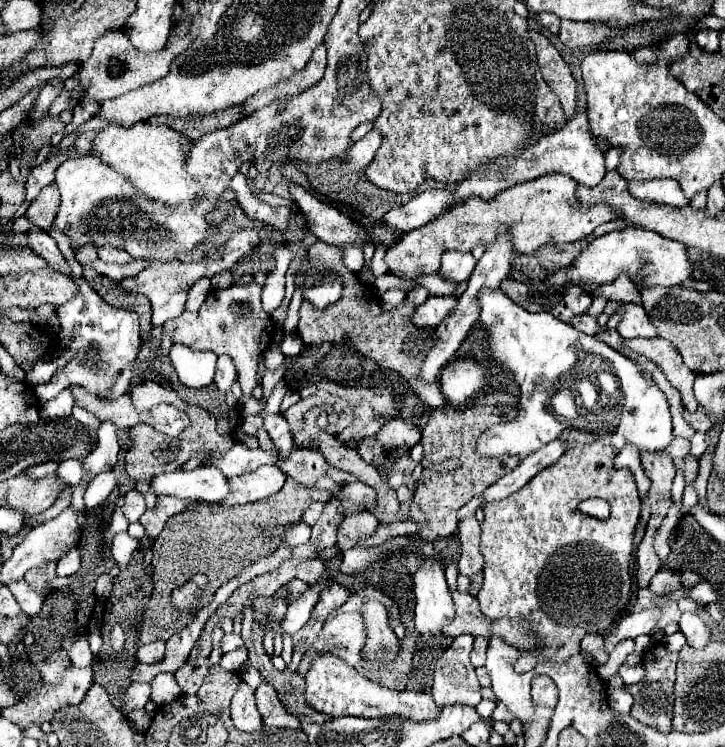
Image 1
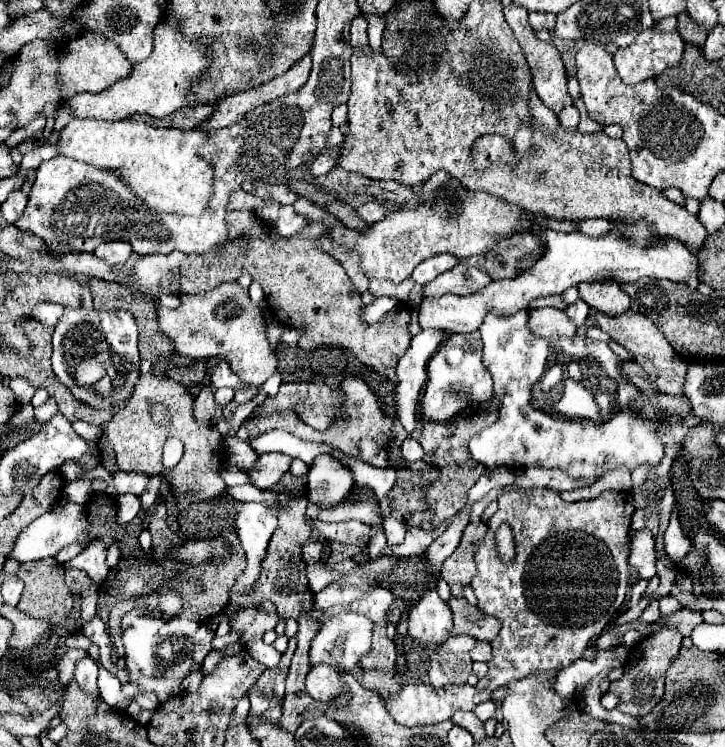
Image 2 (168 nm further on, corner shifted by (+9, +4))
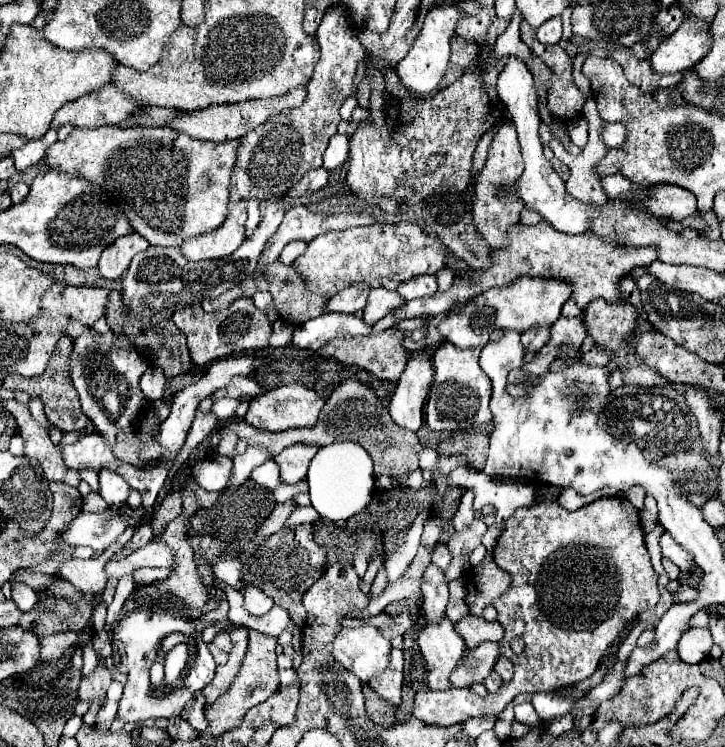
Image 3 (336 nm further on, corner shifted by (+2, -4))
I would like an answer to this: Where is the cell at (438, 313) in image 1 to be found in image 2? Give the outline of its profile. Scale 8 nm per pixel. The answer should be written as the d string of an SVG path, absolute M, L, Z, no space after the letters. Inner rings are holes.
M543 229L543 237L547 243L545 255L529 269L517 275L515 279L493 281L477 295L441 295L435 299L425 299L419 305L419 325L421 329L443 329L445 333L471 333L475 331L483 317L493 311L495 315L513 315L527 305L545 295L559 295L565 289L579 283L595 283L595 281L613 281L613 283L635 283L643 277L653 279L671 279L683 283L689 275L699 275L699 263L689 253L689 249L673 237L661 237L649 245L635 245L619 235L617 231L609 231L601 237L575 233L555 233Z

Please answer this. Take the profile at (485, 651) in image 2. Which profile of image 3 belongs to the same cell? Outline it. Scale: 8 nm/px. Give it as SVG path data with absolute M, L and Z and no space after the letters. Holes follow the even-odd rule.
M500 657L498 659L498 663L494 665L494 671L508 683L510 679L512 679L512 675L514 675L514 665L510 663L510 659L506 659L506 657Z

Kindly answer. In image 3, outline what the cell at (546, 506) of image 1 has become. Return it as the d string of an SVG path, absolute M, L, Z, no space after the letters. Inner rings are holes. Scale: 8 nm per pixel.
M618 497L598 499L578 511L568 511L558 503L548 501L518 509L506 521L506 529L494 547L494 561L512 575L510 589L494 603L494 607L498 611L498 621L506 631L500 641L502 655L516 665L516 673L510 683L504 683L500 691L490 693L488 697L480 697L472 689L418 691L414 699L414 717L428 725L450 727L464 723L468 717L498 715L520 693L564 689L588 679L598 669L626 625L642 611L652 609L660 599L658 577L650 565L638 511L626 499ZM514 637L524 641L526 647L522 653L512 651L510 639Z

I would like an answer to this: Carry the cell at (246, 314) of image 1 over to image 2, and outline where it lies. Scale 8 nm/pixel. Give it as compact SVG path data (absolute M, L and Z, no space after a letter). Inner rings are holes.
M221 283L211 291L199 295L179 295L179 299L181 305L177 309L157 309L159 333L173 341L177 353L191 359L221 357L245 385L261 385L275 373L277 359L265 337L267 325L259 307L249 299L247 289L239 283Z

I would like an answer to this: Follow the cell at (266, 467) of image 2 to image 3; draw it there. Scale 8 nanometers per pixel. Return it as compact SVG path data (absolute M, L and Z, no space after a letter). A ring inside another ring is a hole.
M294 443L274 457L284 483L298 483L306 477L308 465L320 447L316 443Z

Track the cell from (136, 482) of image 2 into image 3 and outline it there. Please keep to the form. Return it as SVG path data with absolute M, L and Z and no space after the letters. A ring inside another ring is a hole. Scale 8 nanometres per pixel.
M102 469L98 471L100 477L100 495L108 505L122 505L128 499L130 485L114 471Z

